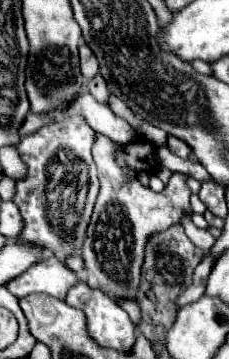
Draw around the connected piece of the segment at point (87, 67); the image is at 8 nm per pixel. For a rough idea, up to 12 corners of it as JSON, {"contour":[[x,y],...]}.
{"contour":[[79,42],[81,74],[93,78],[97,74],[97,60],[91,48]]}

